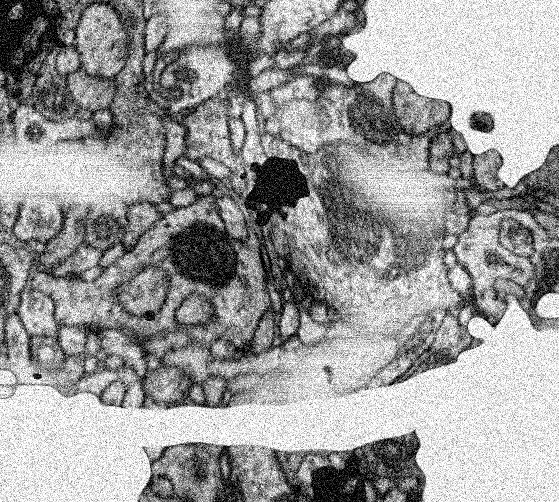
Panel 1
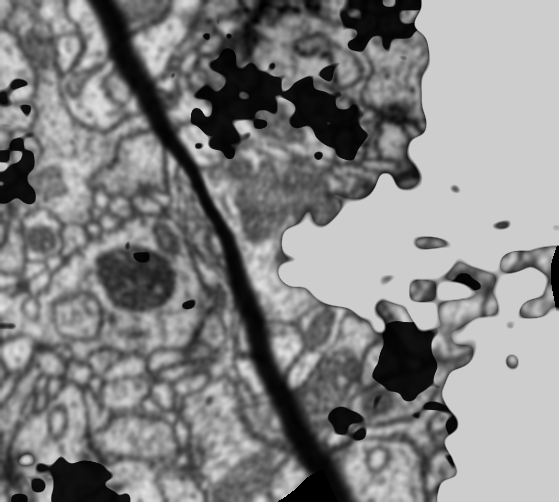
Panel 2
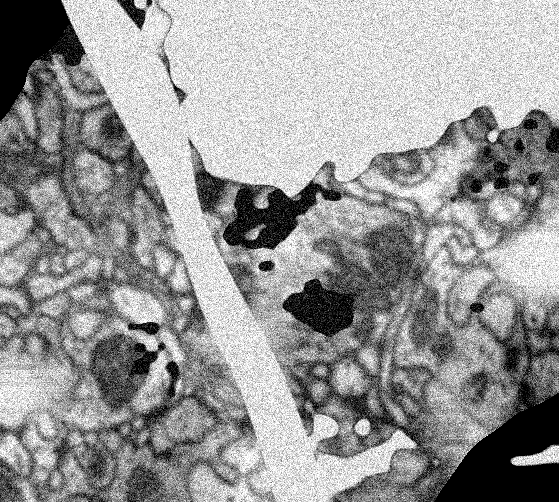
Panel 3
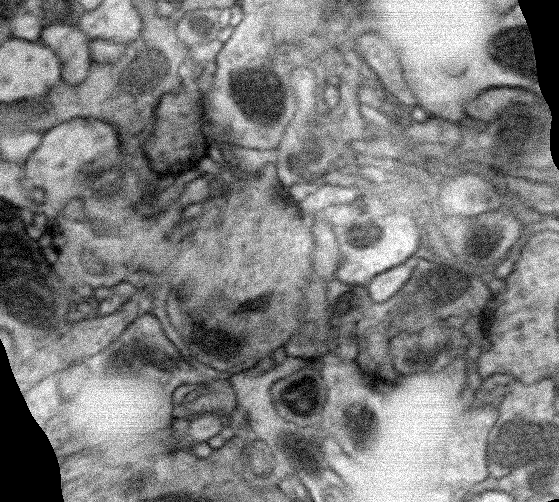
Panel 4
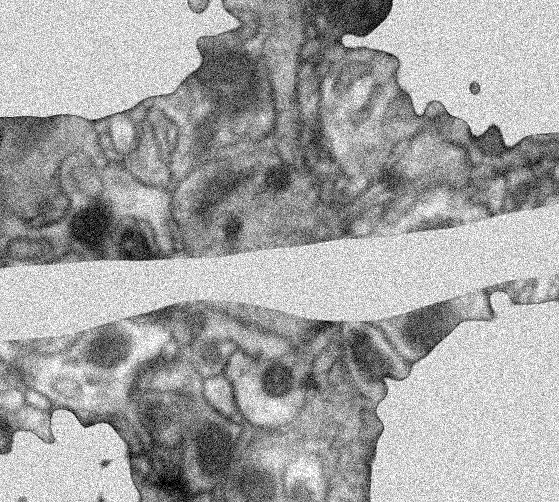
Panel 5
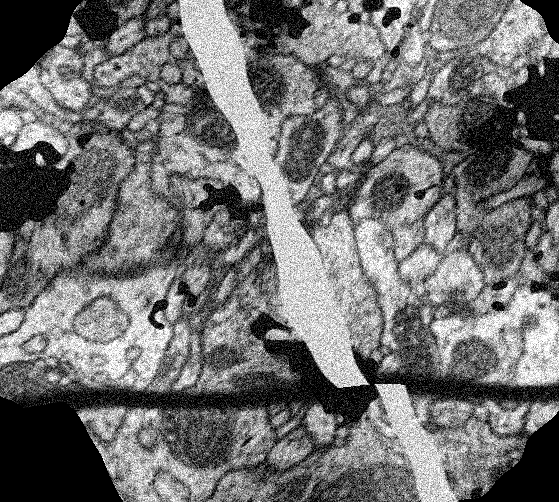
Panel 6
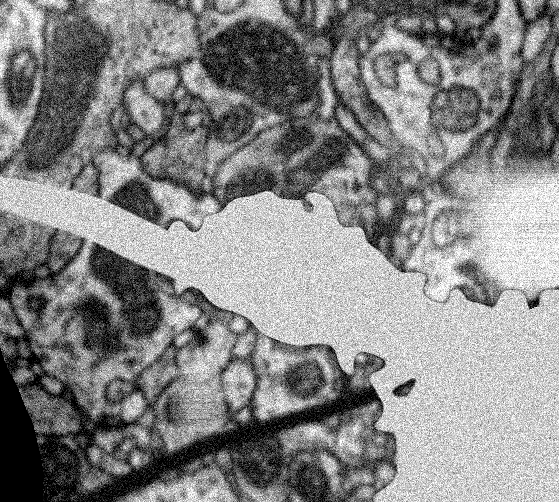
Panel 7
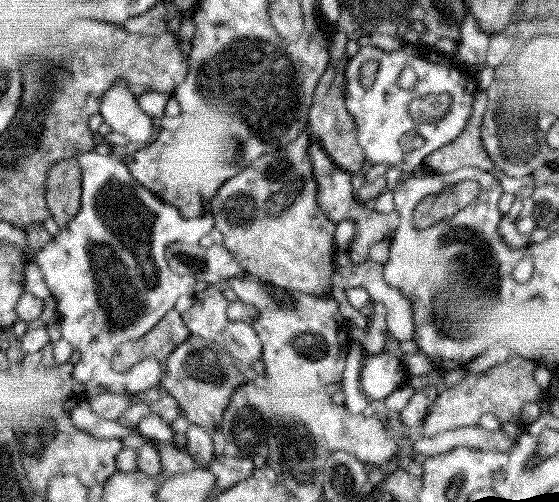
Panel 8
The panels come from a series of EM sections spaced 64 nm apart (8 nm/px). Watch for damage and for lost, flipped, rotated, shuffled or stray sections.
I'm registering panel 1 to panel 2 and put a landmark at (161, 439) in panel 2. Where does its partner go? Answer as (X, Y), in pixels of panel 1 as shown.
(207, 471)

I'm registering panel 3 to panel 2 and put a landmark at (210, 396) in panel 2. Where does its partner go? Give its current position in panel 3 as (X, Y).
(81, 240)

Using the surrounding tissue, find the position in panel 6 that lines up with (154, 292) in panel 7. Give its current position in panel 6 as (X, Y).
(442, 367)

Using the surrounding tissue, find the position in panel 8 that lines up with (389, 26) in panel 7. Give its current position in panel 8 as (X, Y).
(369, 32)

